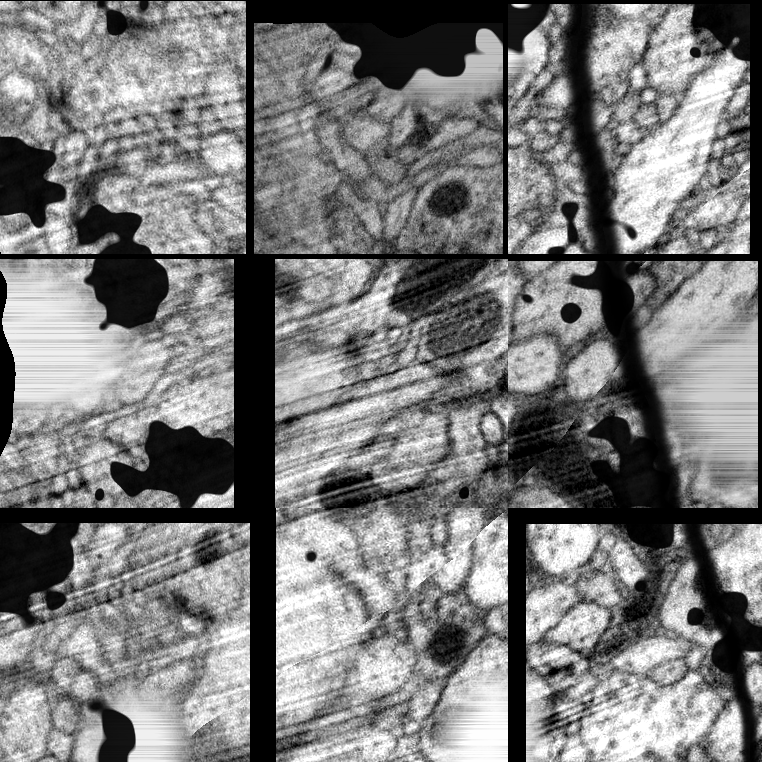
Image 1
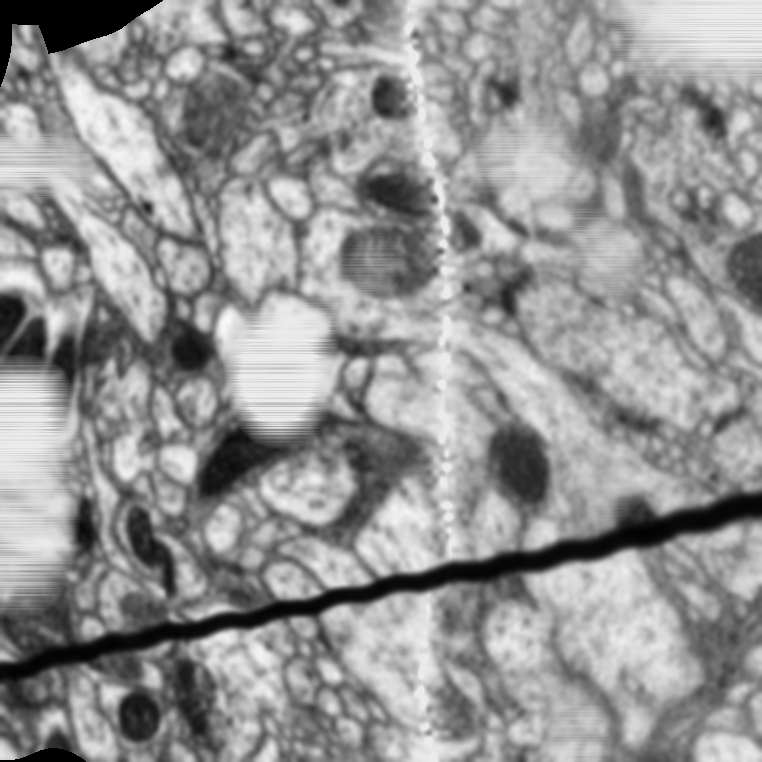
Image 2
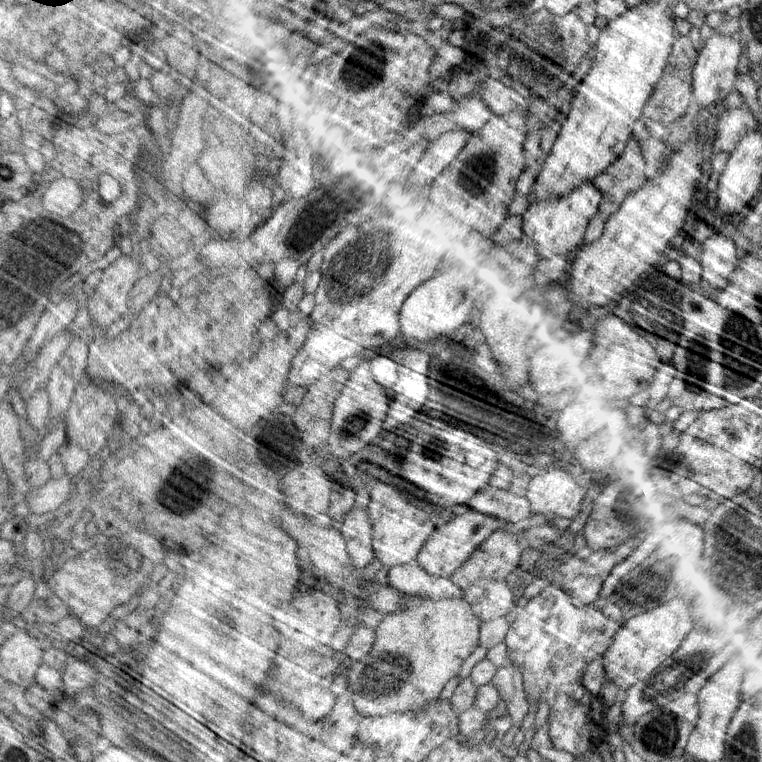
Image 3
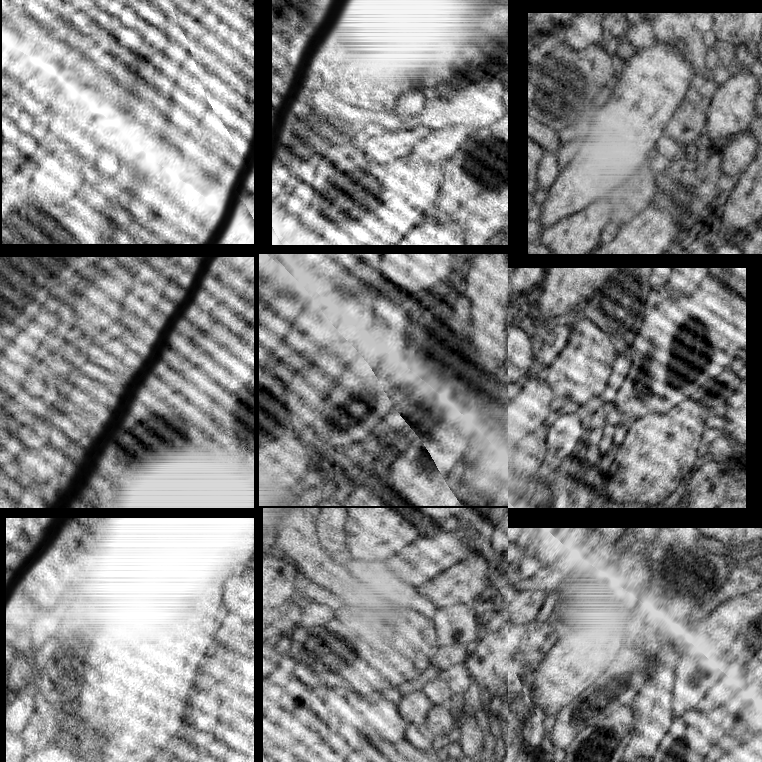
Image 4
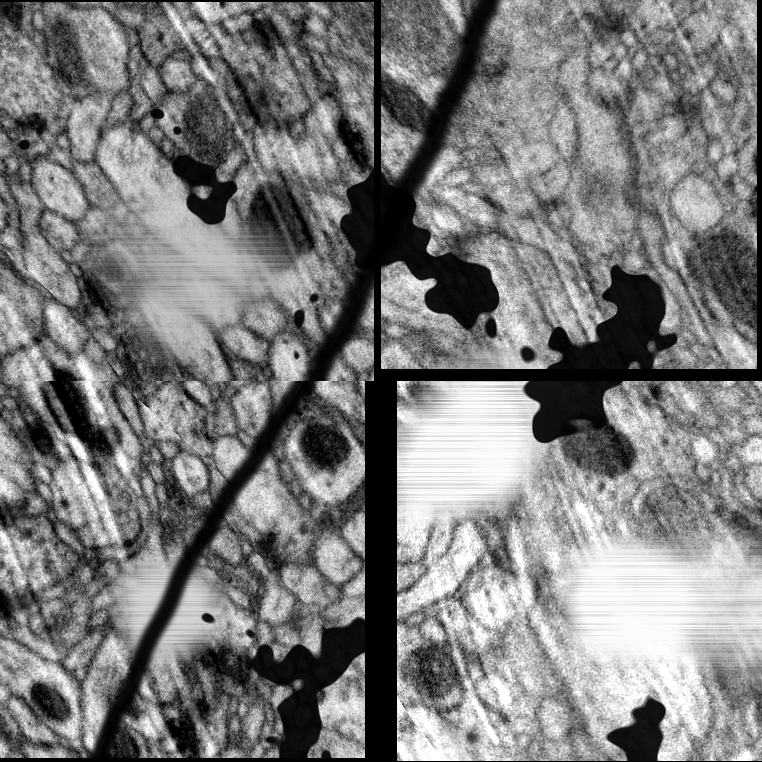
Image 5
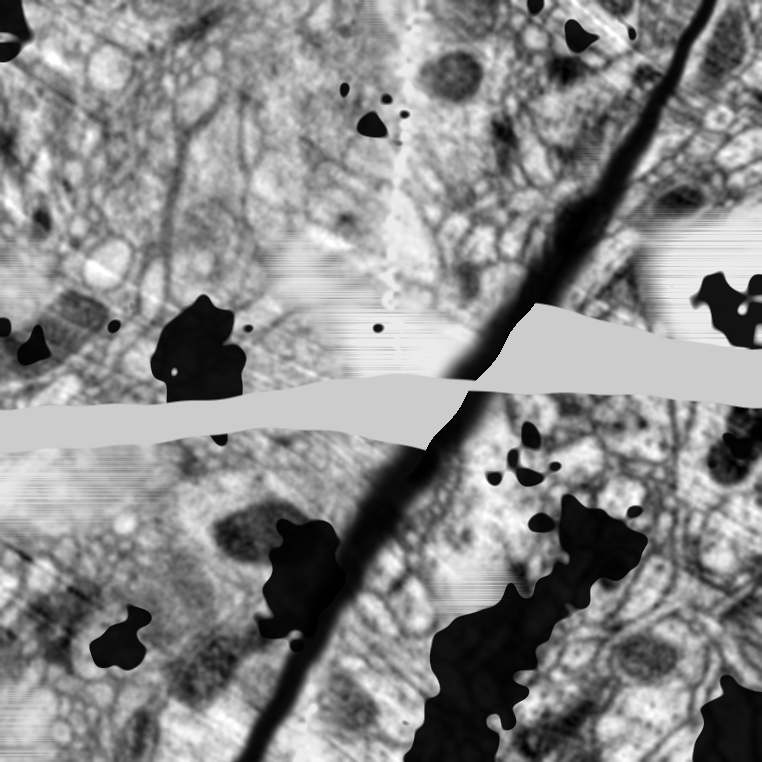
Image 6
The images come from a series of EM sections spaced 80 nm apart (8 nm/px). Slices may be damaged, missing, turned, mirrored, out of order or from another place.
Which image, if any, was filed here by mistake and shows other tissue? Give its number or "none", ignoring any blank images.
none

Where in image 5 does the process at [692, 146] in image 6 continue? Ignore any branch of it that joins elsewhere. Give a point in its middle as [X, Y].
[98, 193]

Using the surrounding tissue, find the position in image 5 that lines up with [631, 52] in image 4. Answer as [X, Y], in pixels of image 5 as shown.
[136, 110]

